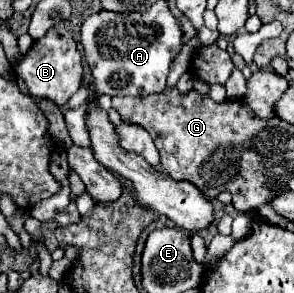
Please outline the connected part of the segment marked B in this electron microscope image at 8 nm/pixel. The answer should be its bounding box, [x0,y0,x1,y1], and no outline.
[17,26,83,108]

